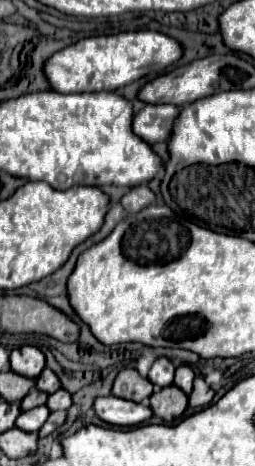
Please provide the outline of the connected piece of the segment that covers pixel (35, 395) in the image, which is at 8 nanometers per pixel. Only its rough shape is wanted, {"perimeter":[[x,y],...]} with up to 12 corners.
{"perimeter":[[40,389],[22,399],[20,409],[30,409],[46,403],[48,393]]}

